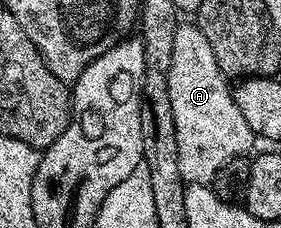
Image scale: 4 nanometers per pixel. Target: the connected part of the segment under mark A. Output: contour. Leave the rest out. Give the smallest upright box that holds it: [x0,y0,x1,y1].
[169,23,257,185]

